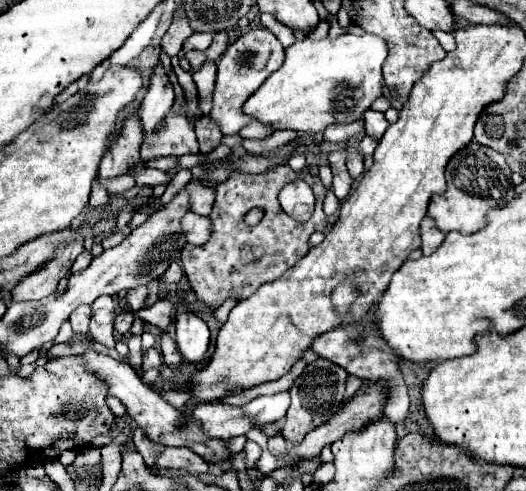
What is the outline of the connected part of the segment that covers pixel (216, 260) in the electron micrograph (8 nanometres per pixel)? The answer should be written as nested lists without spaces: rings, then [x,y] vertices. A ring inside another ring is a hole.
[[[278,165],[264,175],[232,175],[226,183],[216,187],[216,203],[210,213],[212,219],[212,235],[206,245],[186,245],[182,249],[182,267],[190,281],[196,297],[208,305],[208,309],[218,309],[226,299],[234,297],[242,301],[250,297],[262,283],[274,281],[282,277],[298,259],[302,259],[310,251],[310,235],[314,231],[326,231],[328,217],[322,211],[322,201],[328,193],[328,187],[322,185],[320,177],[310,175],[308,167],[300,173],[292,171],[288,165]],[[292,179],[306,181],[316,193],[316,209],[314,217],[306,223],[298,223],[288,217],[280,203],[280,189]],[[250,209],[262,209],[264,217],[258,225],[250,227],[244,223],[244,215]]]

